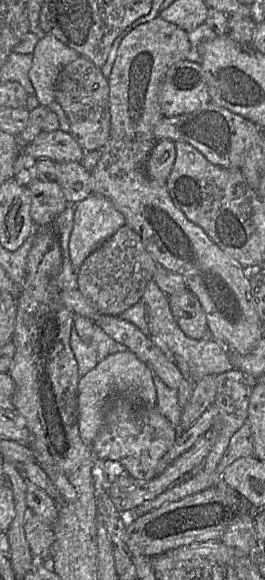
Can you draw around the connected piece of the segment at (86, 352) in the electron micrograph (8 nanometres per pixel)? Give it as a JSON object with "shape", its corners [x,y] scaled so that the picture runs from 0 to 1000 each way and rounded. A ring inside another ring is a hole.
{"shape":[[[358,559],[355,572],[336,590],[317,590],[287,572],[283,566],[272,564],[264,597],[291,622],[302,650],[351,636],[400,614],[483,603],[472,595],[426,586]]]}

